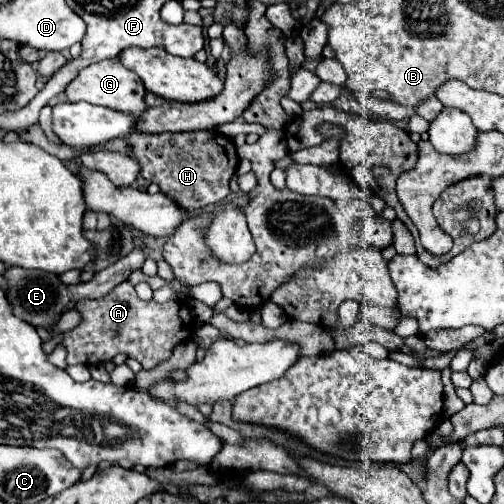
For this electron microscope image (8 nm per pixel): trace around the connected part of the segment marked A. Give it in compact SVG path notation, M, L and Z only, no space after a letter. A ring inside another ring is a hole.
M121 283L117 285L111 293L107 293L101 299L81 299L75 309L81 313L81 323L73 329L63 333L61 345L67 349L67 363L83 363L83 365L97 365L97 363L107 363L111 361L117 353L127 353L129 357L141 361L143 369L153 369L159 361L165 361L171 357L173 349L179 343L185 343L191 333L193 333L193 313L185 303L179 301L167 301L167 303L157 303L157 301L141 301L135 293L135 287L131 283Z

